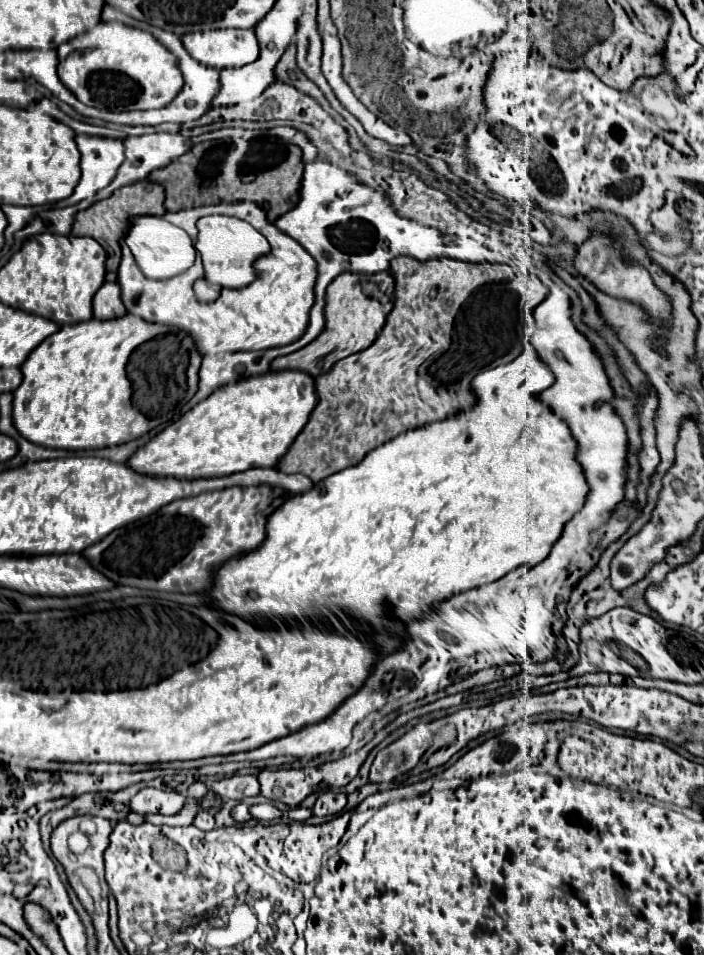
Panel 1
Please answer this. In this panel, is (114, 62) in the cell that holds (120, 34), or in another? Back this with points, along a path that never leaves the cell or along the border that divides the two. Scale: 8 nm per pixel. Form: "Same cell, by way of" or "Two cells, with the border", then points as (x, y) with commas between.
Same cell, by way of (112, 48)

